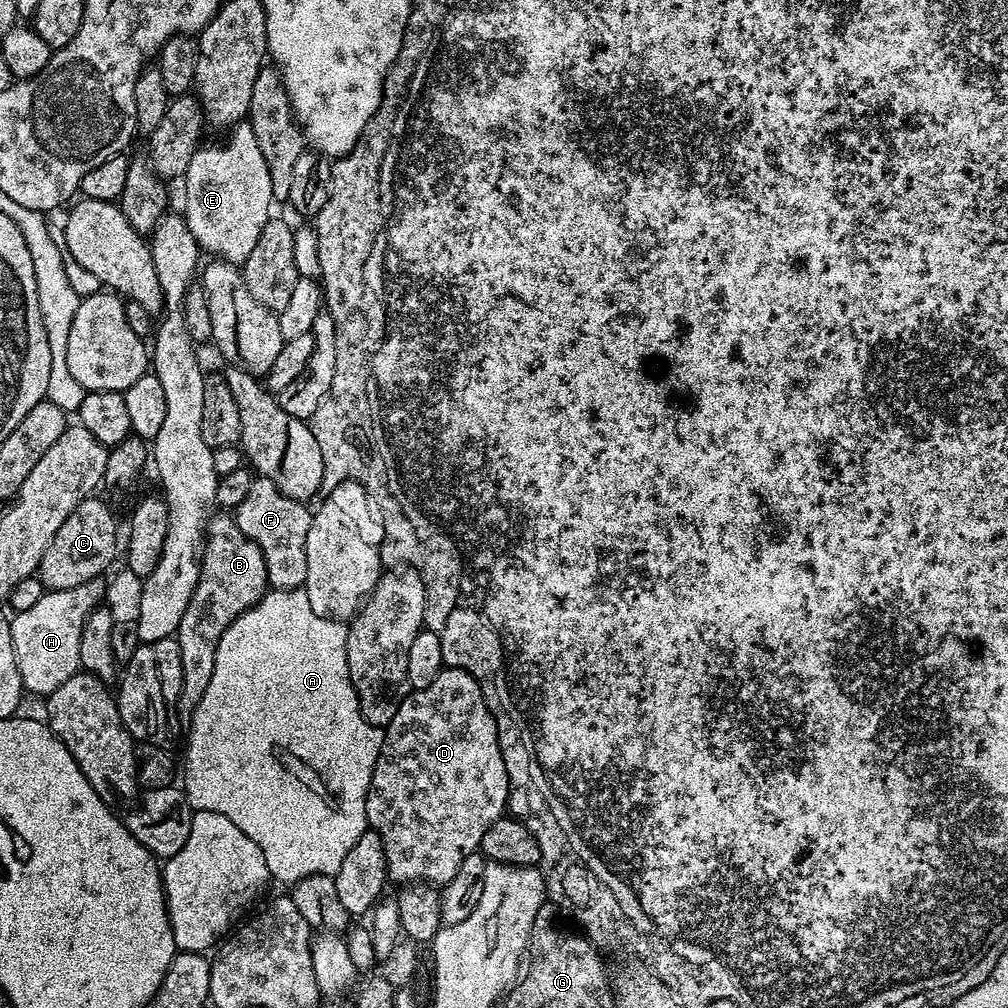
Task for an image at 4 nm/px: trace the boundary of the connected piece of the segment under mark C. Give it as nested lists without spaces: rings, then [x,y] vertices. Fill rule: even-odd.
[[[96,499],[83,500],[72,511],[70,518],[62,522],[58,534],[54,534],[38,569],[45,589],[73,588],[85,584],[87,580],[103,577],[103,572],[111,566],[116,556],[116,516],[108,509],[106,501]]]

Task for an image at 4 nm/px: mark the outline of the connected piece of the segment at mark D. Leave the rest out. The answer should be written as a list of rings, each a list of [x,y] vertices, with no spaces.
[[[445,667],[430,682],[430,686],[409,691],[404,697],[404,701],[398,706],[394,718],[386,725],[384,741],[378,754],[378,762],[374,766],[372,775],[372,788],[366,798],[366,818],[368,827],[377,833],[381,838],[381,846],[385,852],[385,862],[387,864],[387,879],[396,886],[405,884],[419,884],[421,882],[433,886],[442,886],[458,874],[458,866],[466,862],[466,858],[471,852],[477,851],[482,842],[482,834],[490,830],[490,826],[495,820],[505,815],[508,807],[508,775],[506,774],[506,762],[502,758],[502,750],[498,742],[498,730],[496,720],[492,716],[492,711],[488,708],[488,703],[484,700],[484,695],[480,689],[480,684],[464,668]]]

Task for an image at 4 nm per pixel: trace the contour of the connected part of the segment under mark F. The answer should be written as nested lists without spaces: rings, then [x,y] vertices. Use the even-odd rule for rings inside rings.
[[[260,476],[253,479],[250,486],[250,494],[234,509],[234,519],[238,530],[246,534],[246,538],[253,540],[262,550],[264,561],[266,562],[266,574],[268,583],[273,589],[288,592],[291,588],[303,588],[306,582],[306,534],[310,534],[312,525],[312,512],[309,505],[303,500],[295,500],[289,496],[284,496],[276,483],[270,478]]]

